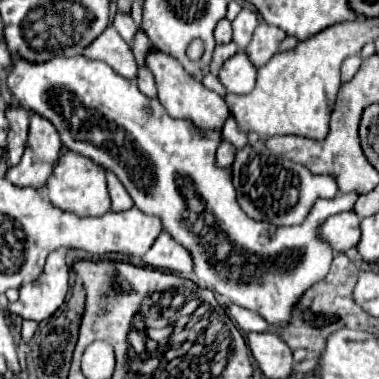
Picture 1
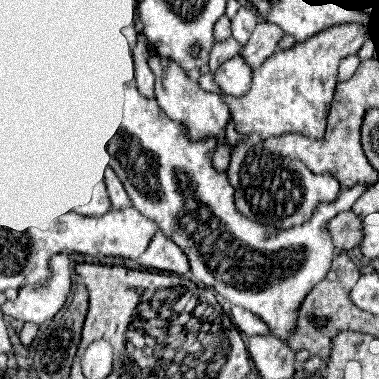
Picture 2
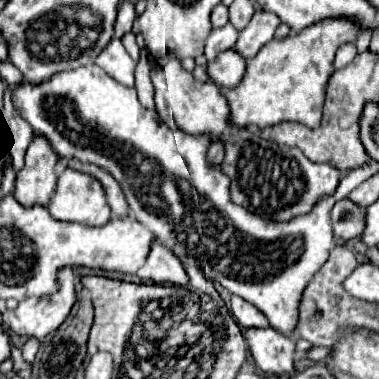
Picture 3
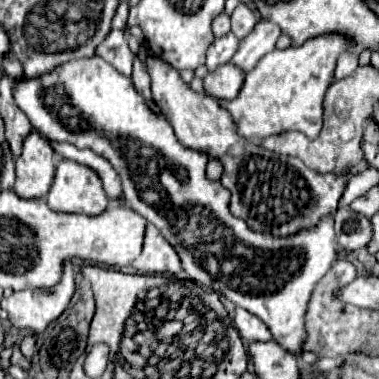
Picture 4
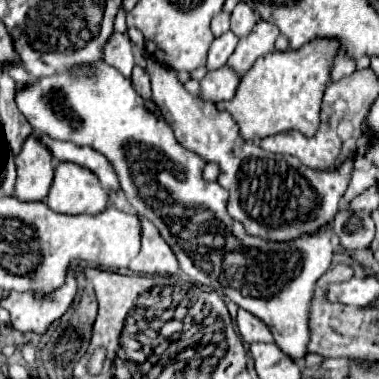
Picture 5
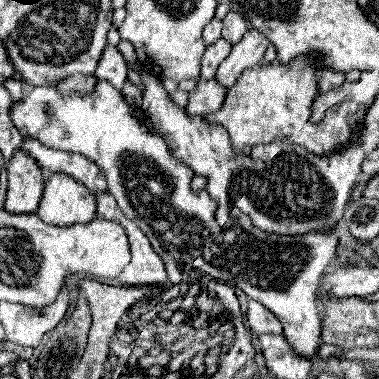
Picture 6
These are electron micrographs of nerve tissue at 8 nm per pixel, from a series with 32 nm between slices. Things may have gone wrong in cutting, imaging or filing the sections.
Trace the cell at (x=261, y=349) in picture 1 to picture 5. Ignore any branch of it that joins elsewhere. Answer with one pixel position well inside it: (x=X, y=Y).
(x=272, y=365)

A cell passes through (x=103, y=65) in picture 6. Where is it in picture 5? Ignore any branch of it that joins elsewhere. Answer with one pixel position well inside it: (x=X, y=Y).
(x=118, y=52)

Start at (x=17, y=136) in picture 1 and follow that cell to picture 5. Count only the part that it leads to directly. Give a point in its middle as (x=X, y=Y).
(x=17, y=129)

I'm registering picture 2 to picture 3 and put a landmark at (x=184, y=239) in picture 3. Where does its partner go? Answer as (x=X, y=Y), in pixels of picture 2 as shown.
(x=182, y=228)

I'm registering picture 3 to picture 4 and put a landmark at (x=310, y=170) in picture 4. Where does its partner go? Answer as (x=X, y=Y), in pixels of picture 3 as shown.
(x=308, y=159)

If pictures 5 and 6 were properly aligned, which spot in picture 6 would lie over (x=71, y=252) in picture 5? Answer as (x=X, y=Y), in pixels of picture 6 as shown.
(x=62, y=262)

